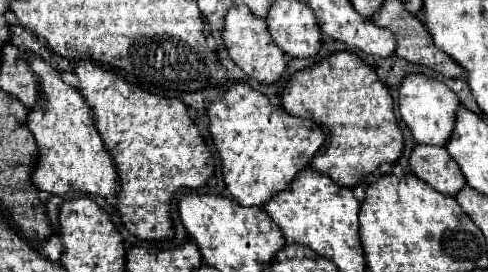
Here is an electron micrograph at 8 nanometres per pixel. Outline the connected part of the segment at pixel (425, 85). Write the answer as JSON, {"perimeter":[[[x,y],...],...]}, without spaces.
{"perimeter":[[[410,73],[398,87],[398,111],[406,127],[412,131],[416,143],[446,145],[454,127],[454,109],[458,109],[458,97],[438,79],[420,73]]]}

